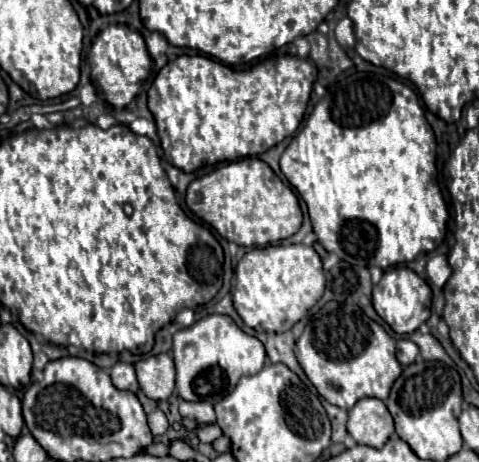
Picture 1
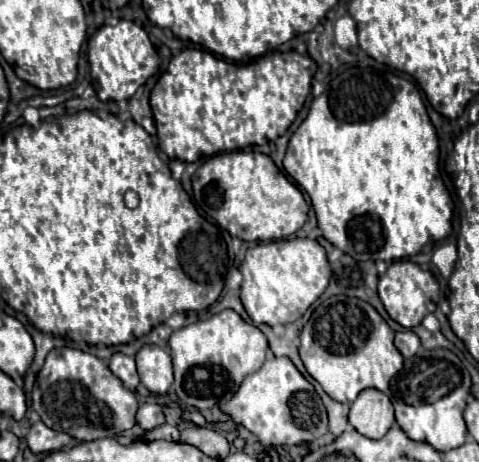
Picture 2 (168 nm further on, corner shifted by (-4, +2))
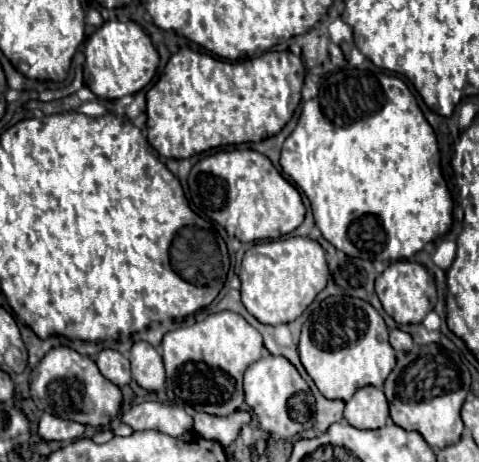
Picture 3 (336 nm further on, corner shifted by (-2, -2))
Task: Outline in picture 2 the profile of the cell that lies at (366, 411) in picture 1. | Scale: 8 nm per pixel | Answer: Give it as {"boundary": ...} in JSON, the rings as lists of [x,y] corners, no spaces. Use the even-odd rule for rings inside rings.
{"boundary":[[[363,389],[351,403],[349,423],[369,439],[381,439],[395,423],[389,397],[377,389]]]}

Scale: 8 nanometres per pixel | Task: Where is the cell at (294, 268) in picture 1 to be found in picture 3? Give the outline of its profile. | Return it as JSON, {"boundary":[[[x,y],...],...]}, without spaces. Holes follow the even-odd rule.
{"boundary":[[[287,237],[277,241],[255,243],[251,249],[247,249],[239,279],[241,279],[241,301],[245,309],[261,323],[281,325],[281,323],[295,321],[313,303],[317,293],[325,289],[329,279],[329,267],[325,263],[325,251],[317,241],[309,237]]]}

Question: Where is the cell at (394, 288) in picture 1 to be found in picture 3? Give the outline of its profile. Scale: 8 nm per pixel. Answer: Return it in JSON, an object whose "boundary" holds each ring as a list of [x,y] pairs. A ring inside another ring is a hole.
{"boundary":[[[395,261],[391,263],[375,281],[375,293],[389,317],[393,317],[399,325],[411,325],[421,323],[425,315],[433,309],[437,301],[437,287],[433,277],[427,273],[427,269],[419,263],[411,261]]]}

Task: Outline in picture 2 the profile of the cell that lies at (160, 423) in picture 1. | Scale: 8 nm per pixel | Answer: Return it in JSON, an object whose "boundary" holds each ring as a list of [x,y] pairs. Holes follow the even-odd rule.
{"boundary":[[[143,403],[139,409],[137,409],[137,425],[145,431],[149,429],[155,429],[159,425],[165,423],[165,413],[159,405],[155,403]]]}

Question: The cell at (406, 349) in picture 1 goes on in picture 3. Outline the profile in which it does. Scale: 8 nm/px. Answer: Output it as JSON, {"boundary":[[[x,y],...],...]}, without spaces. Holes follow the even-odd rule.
{"boundary":[[[393,329],[391,333],[389,333],[389,339],[391,339],[391,345],[393,345],[393,349],[395,351],[411,351],[411,347],[413,347],[413,339],[411,339],[411,335],[409,333],[405,333],[405,331],[401,331],[401,329]]]}

